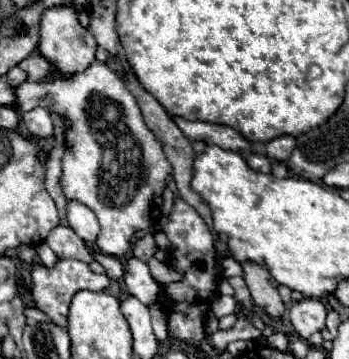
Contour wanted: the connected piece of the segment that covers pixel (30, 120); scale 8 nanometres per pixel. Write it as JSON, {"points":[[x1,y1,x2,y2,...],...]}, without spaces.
{"points":[[31,109,29,113,23,113,23,123,25,123,25,129,29,131,31,137,39,139,39,137,51,137,53,135,53,123,51,123,51,117,49,117,49,111,47,109]]}

